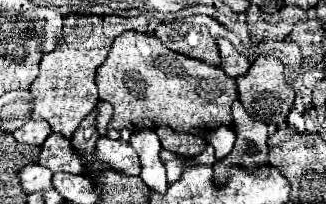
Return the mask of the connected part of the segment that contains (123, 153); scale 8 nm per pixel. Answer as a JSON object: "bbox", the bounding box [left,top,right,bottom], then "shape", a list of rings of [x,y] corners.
{"bbox":[95,138,141,176],"shape":[[[99,138],[95,154],[103,164],[107,164],[115,172],[123,172],[127,176],[137,176],[141,172],[139,156],[131,148],[129,142],[111,140],[111,138]]]}

